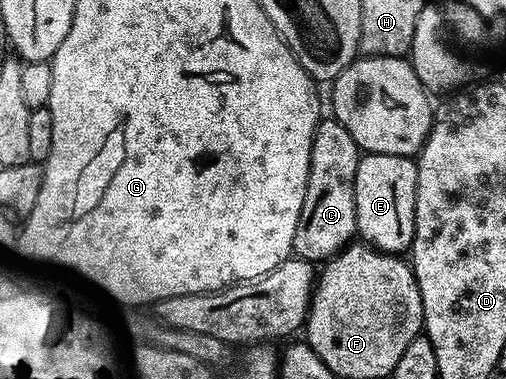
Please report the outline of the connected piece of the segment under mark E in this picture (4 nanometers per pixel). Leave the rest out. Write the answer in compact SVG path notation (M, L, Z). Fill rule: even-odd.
M364 153L356 172L357 234L372 248L379 249L381 253L400 255L411 250L415 218L415 160L385 153Z

